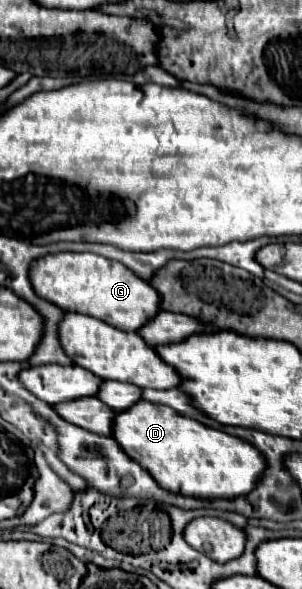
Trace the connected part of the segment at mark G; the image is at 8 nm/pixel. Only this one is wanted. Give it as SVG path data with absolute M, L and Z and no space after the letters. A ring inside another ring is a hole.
M55 253L33 261L31 285L35 293L63 311L77 311L97 317L123 331L139 331L151 315L159 313L159 293L151 283L125 265L95 253Z

